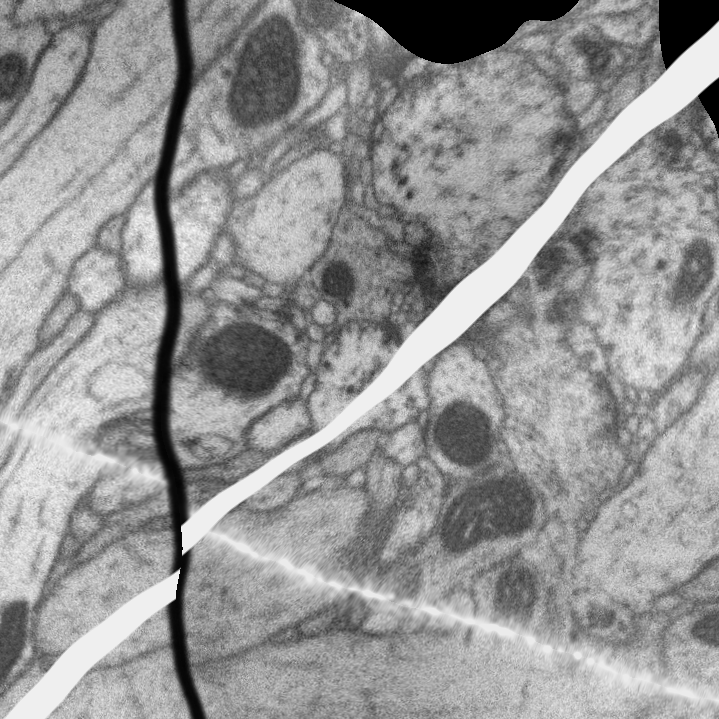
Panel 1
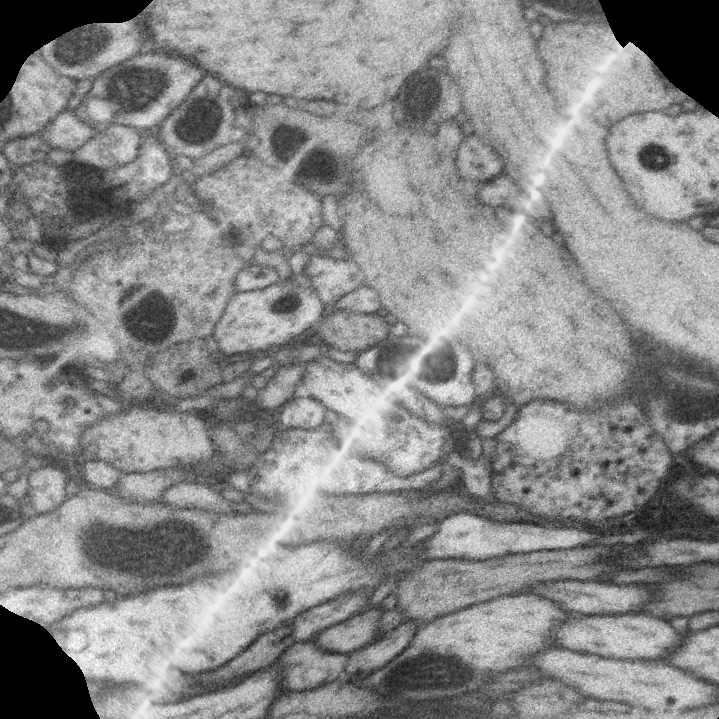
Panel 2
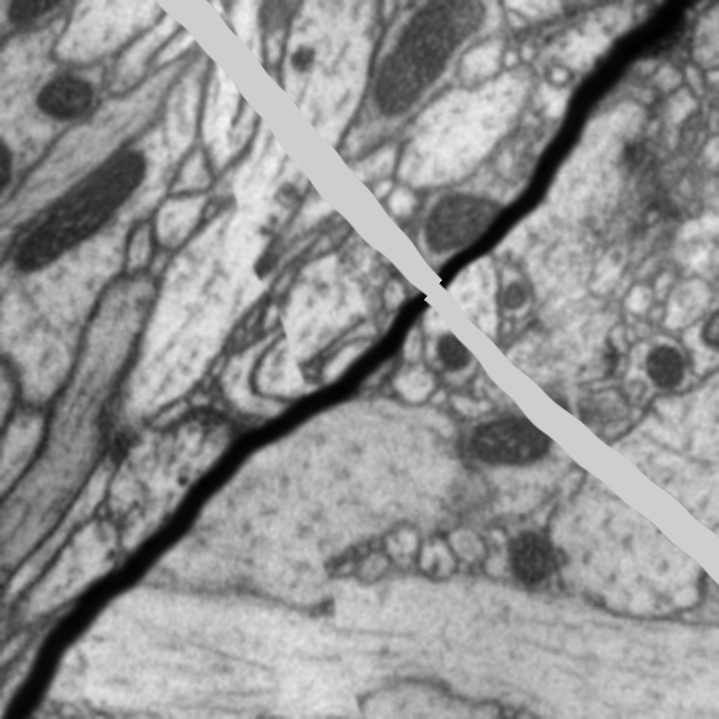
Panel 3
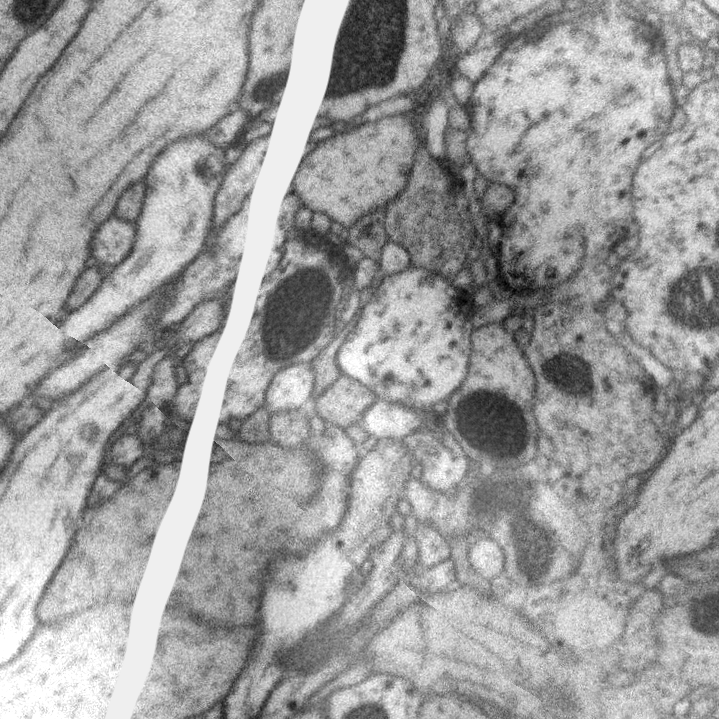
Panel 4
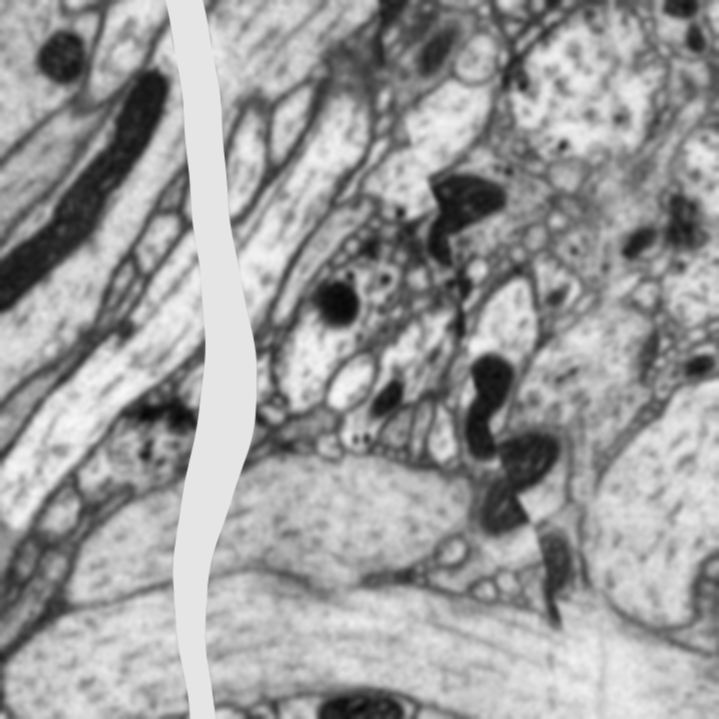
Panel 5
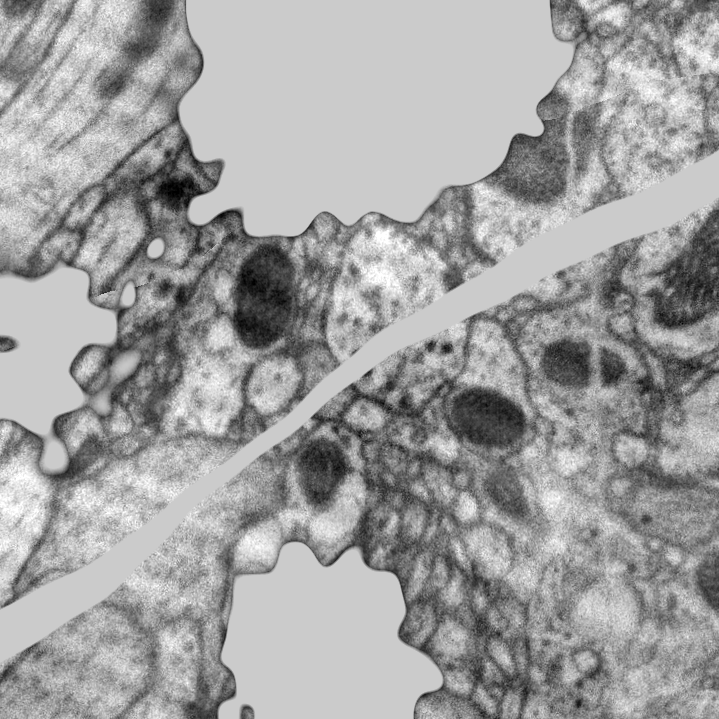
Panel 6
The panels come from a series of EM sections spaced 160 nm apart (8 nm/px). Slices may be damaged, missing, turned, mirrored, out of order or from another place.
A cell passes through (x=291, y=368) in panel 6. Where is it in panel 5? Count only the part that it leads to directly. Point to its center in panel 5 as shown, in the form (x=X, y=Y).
(x=355, y=378)

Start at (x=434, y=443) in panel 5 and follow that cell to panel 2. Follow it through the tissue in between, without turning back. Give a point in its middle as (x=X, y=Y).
(x=333, y=281)

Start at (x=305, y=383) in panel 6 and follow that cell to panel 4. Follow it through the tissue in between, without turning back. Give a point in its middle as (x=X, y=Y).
(x=341, y=404)

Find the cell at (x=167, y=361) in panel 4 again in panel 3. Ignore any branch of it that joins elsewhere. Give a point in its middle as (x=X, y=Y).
(x=236, y=384)

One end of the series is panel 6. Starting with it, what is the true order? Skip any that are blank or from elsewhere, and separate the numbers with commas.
6, 4, 1, 5, 3, 2

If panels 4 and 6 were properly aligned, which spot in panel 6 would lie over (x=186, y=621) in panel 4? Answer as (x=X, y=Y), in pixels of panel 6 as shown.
(x=171, y=602)

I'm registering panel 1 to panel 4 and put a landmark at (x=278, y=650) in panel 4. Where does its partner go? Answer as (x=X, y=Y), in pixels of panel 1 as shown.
(x=207, y=696)

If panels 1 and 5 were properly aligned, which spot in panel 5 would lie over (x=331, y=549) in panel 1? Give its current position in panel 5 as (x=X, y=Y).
(x=387, y=518)

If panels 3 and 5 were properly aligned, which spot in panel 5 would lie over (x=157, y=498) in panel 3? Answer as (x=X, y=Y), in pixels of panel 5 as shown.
(x=115, y=473)

